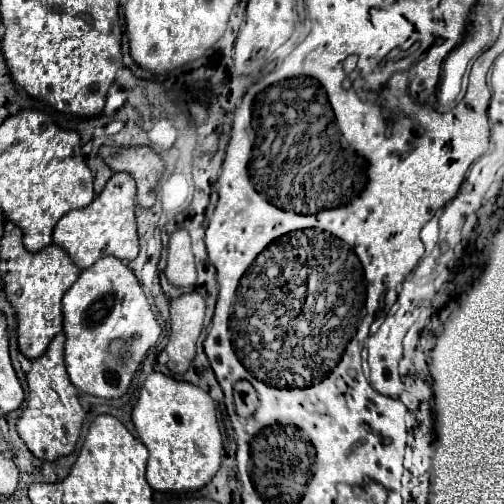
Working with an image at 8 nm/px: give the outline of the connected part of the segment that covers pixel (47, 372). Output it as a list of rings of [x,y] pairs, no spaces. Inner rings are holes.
[[[57,333],[55,339],[49,343],[47,351],[41,357],[33,359],[31,371],[27,373],[27,385],[29,385],[27,409],[17,421],[17,431],[21,439],[27,443],[29,451],[35,457],[47,461],[55,461],[63,455],[69,455],[75,449],[85,419],[85,409],[79,403],[77,387],[71,383],[65,371],[63,347],[65,347],[65,333]]]

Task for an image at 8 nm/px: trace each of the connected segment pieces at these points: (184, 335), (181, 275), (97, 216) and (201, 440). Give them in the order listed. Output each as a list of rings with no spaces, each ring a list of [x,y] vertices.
[[[183,293],[171,299],[171,335],[165,347],[169,355],[167,367],[173,373],[185,373],[195,359],[195,343],[203,329],[205,299],[197,293]]]
[[[175,229],[169,239],[169,255],[165,275],[175,287],[193,287],[197,281],[197,267],[191,251],[191,237],[187,229]]]
[[[113,173],[105,189],[83,209],[73,209],[59,219],[53,231],[53,243],[63,247],[81,267],[91,267],[101,255],[115,255],[131,261],[139,253],[137,221],[135,221],[135,179],[127,173]]]
[[[155,371],[143,383],[131,417],[139,439],[149,449],[147,483],[151,489],[195,491],[217,473],[221,463],[223,435],[217,423],[215,401],[201,387]]]

